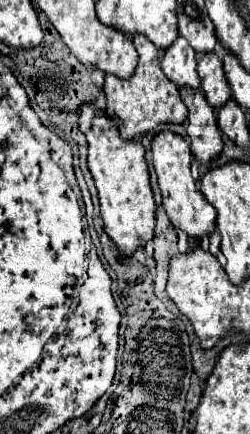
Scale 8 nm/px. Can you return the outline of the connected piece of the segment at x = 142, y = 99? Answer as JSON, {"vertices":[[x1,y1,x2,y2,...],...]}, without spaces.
{"vertices":[[136,36,132,42,140,56,134,76,128,80,122,80,112,74,106,74,106,84,104,84,104,94,108,98,106,114,110,118,120,120,118,130,124,140,134,140,138,136,144,136,144,134,152,132,158,124,166,124,166,122,180,124,188,118,188,110,180,98,178,88,164,76,164,72,160,68,158,48,146,36]]}

